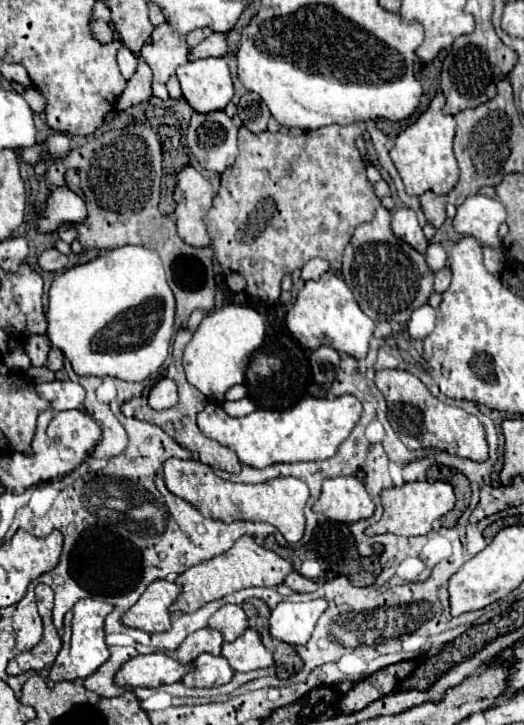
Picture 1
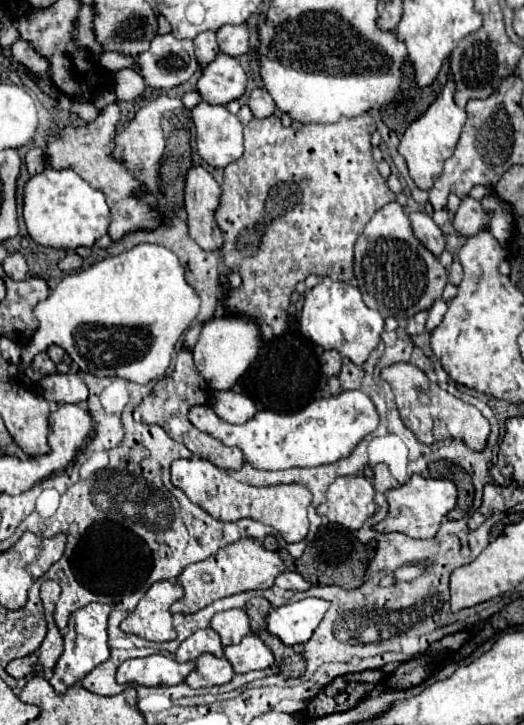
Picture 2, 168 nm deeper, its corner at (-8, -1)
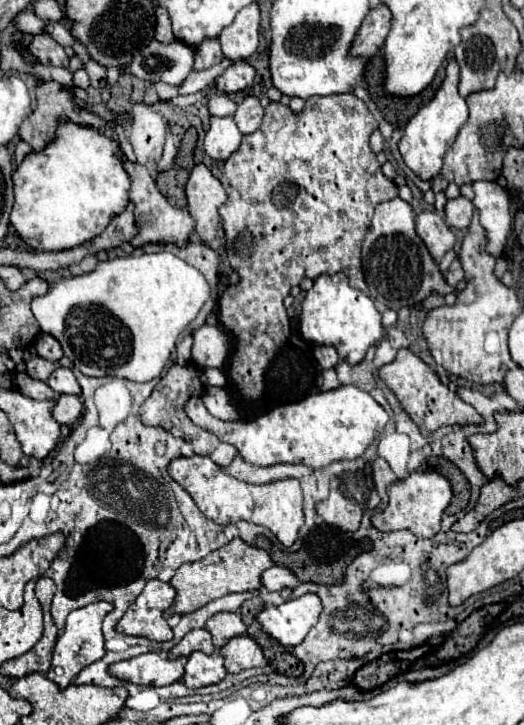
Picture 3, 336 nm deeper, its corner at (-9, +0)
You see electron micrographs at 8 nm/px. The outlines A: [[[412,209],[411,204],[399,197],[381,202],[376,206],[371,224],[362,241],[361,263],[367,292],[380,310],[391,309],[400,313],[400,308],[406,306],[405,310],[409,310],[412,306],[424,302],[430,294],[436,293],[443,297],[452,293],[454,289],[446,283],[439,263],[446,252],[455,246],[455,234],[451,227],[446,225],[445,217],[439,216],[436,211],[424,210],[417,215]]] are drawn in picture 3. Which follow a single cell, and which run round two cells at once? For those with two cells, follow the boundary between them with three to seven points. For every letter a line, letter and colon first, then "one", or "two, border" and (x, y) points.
A: two, border (416, 214), (414, 229), (431, 257), (438, 263)

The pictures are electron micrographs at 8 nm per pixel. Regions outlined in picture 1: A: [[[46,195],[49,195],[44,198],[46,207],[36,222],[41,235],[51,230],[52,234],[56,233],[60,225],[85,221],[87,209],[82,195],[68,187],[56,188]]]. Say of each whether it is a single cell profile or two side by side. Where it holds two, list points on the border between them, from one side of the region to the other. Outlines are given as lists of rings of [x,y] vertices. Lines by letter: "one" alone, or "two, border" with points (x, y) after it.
A: one

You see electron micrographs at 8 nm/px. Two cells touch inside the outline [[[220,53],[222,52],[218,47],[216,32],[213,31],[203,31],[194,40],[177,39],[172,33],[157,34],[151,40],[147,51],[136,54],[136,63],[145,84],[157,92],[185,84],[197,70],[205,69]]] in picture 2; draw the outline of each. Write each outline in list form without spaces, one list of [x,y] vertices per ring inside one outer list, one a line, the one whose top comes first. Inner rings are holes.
[[[203,31],[195,37],[193,43],[195,57],[201,69],[205,69],[209,63],[222,53],[218,47],[216,32]]]
[[[172,33],[155,35],[149,49],[136,54],[136,63],[139,66],[139,75],[154,92],[181,86],[189,81],[197,70],[201,69],[195,57],[193,40],[177,39],[177,36]]]

